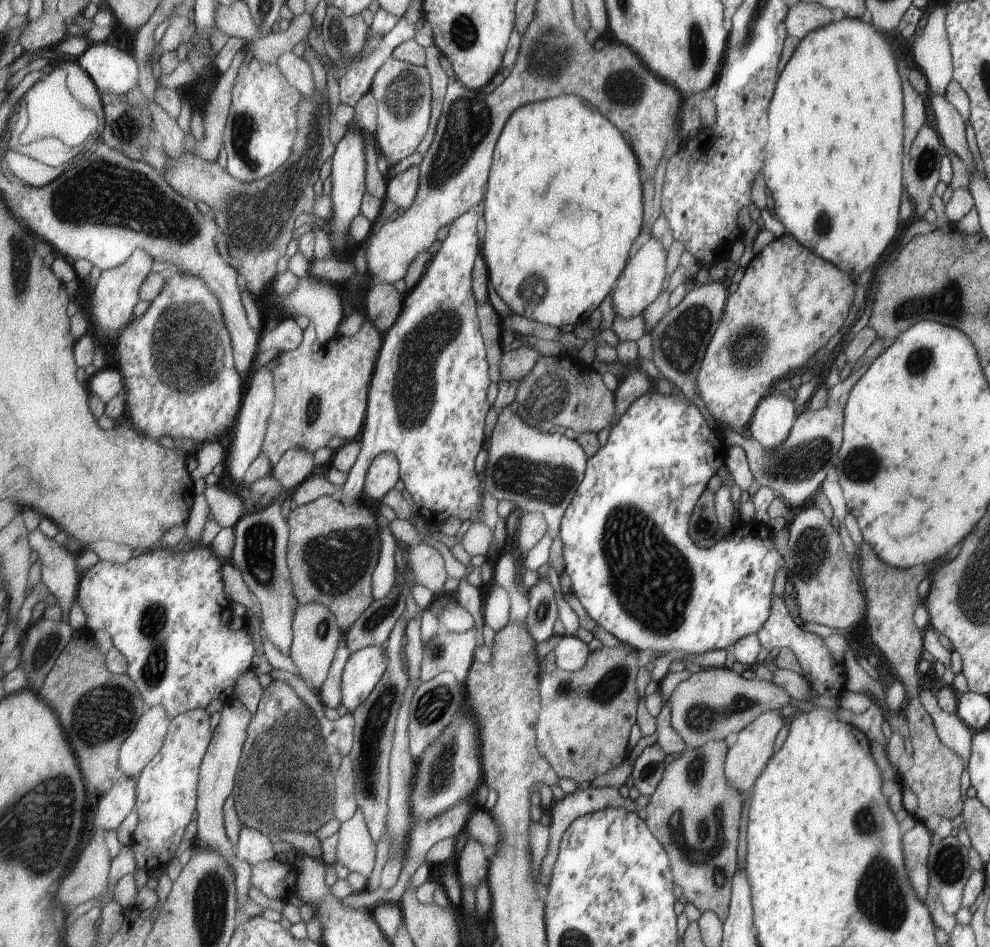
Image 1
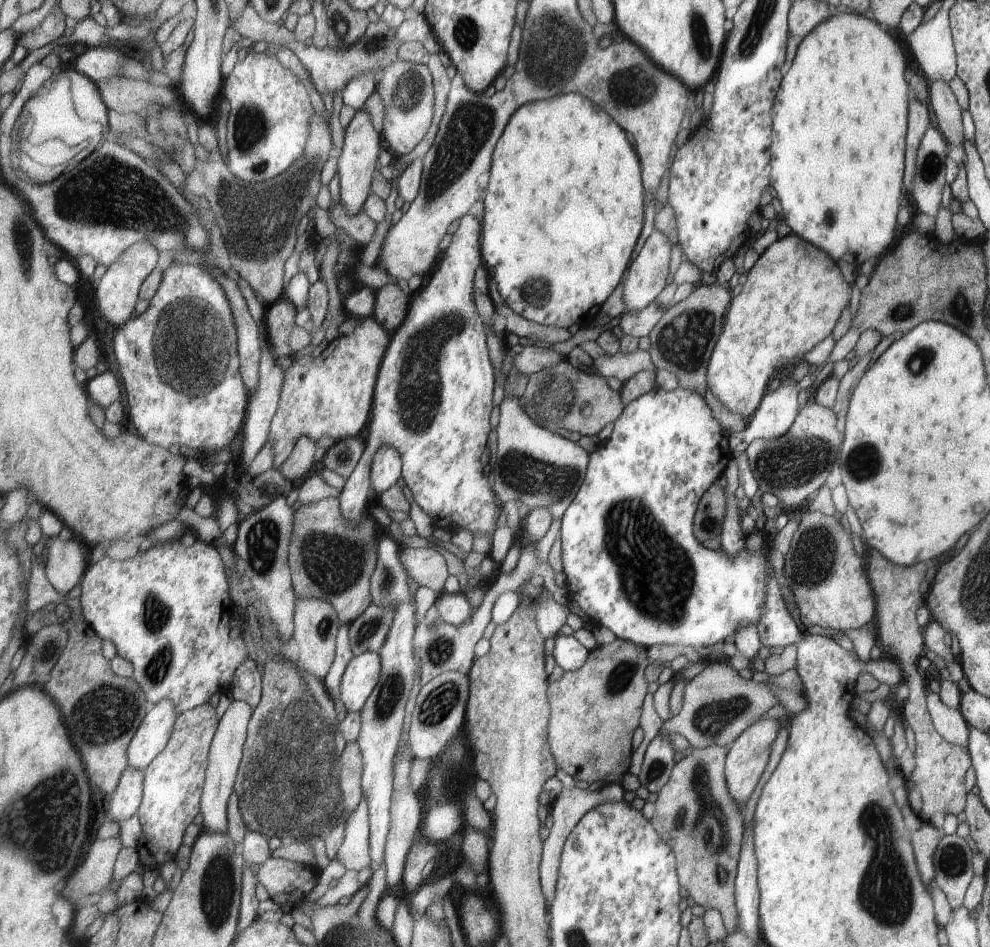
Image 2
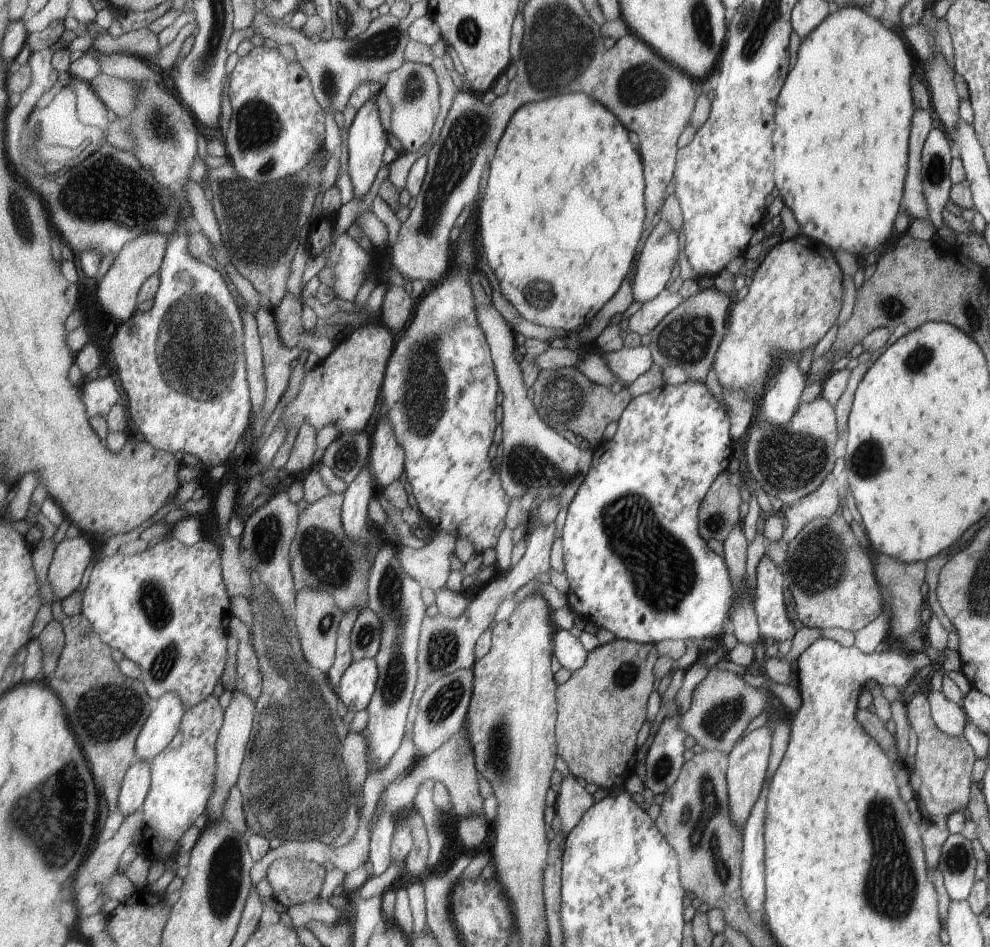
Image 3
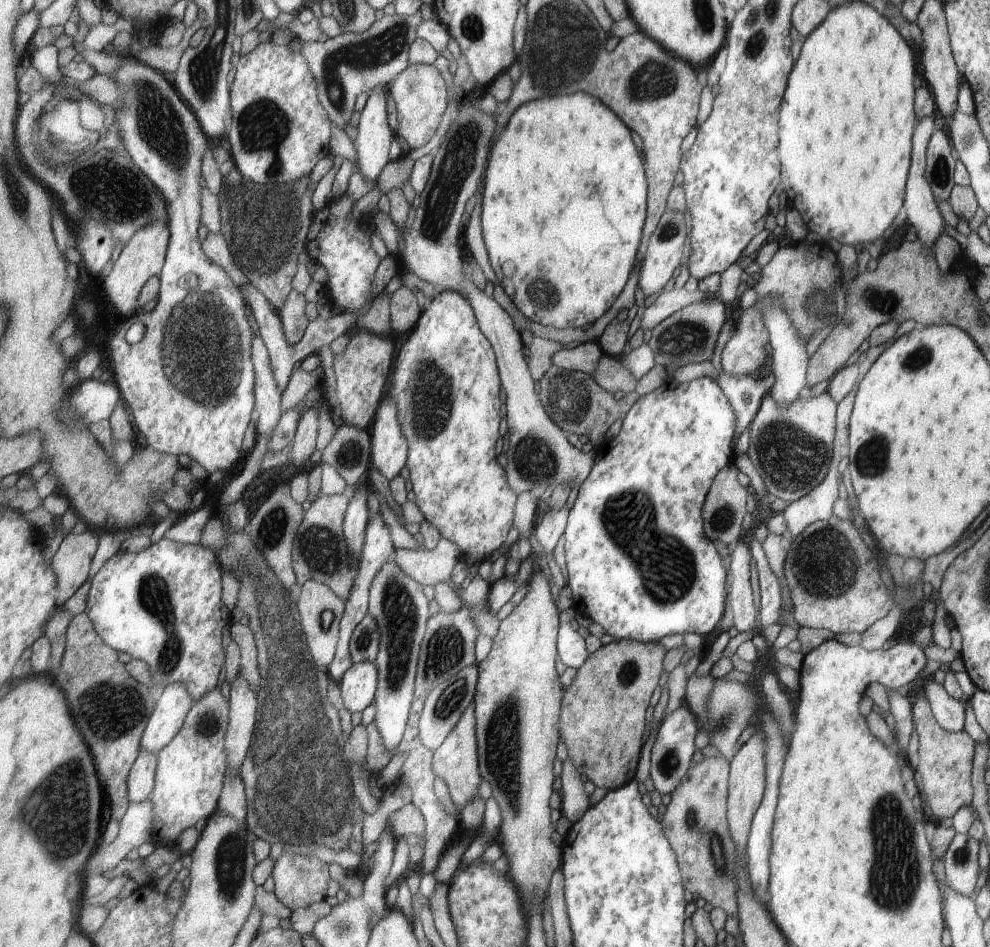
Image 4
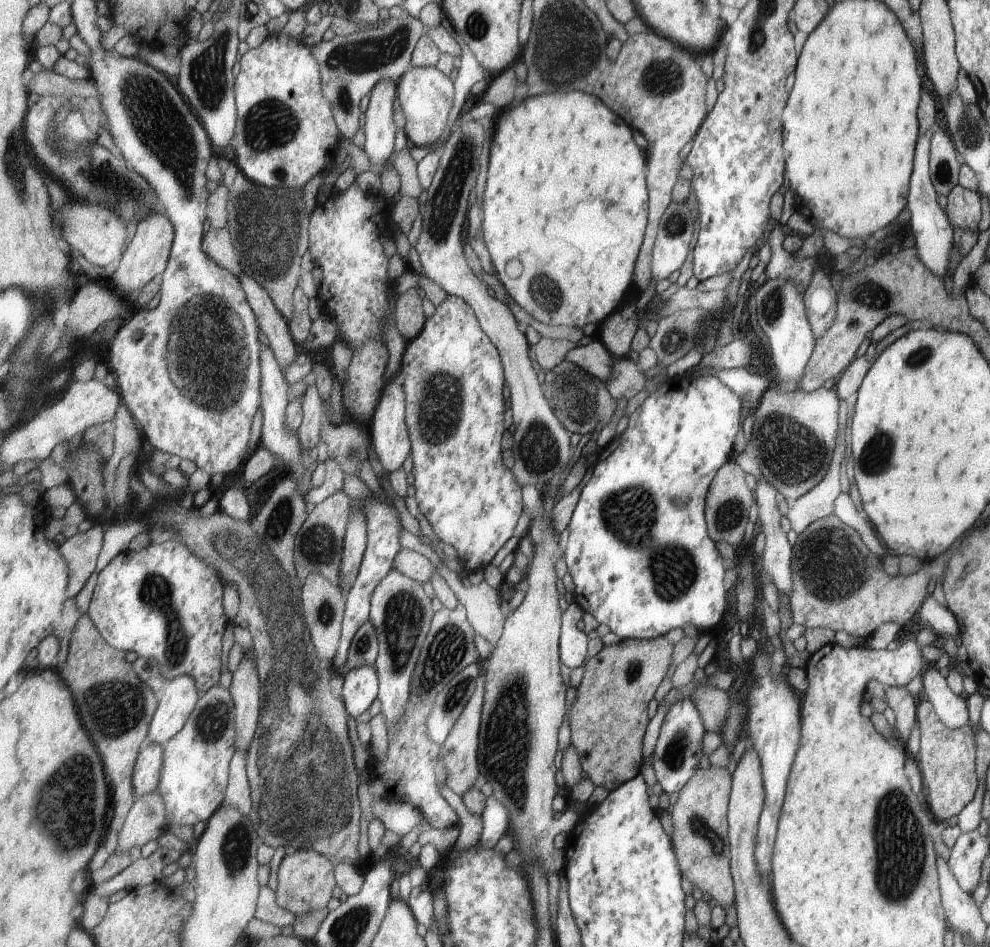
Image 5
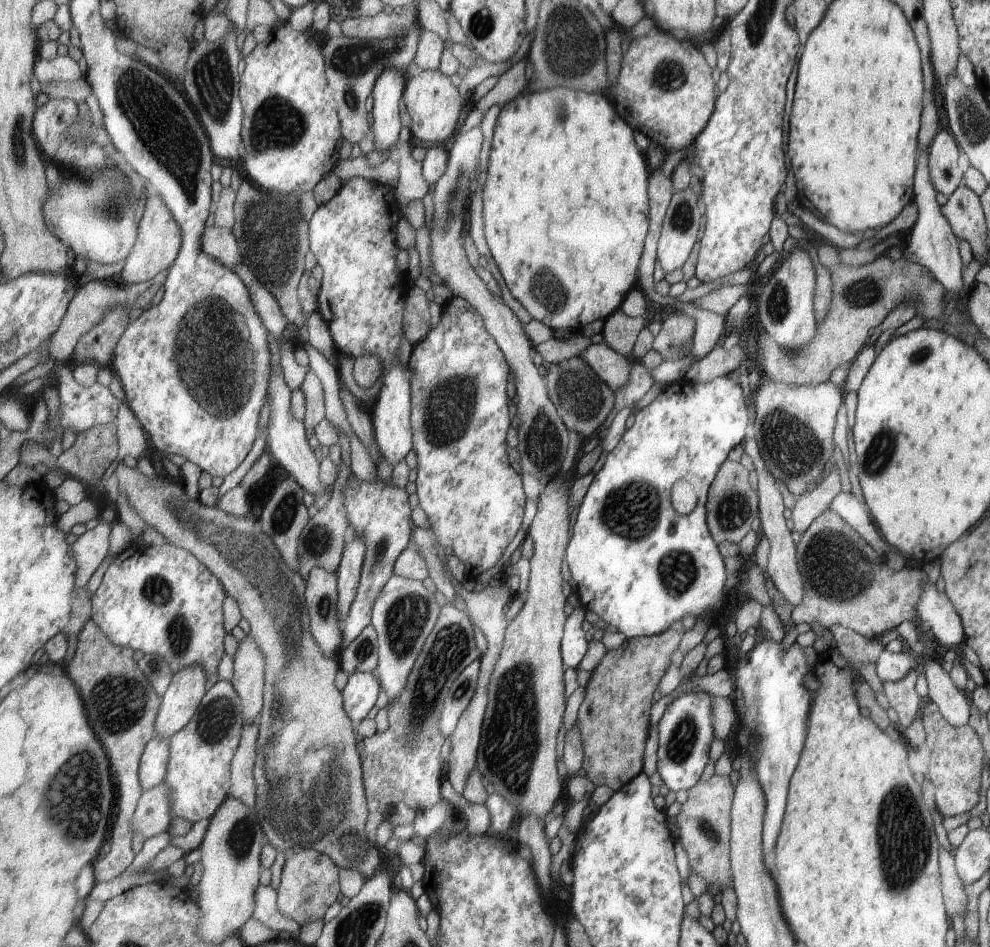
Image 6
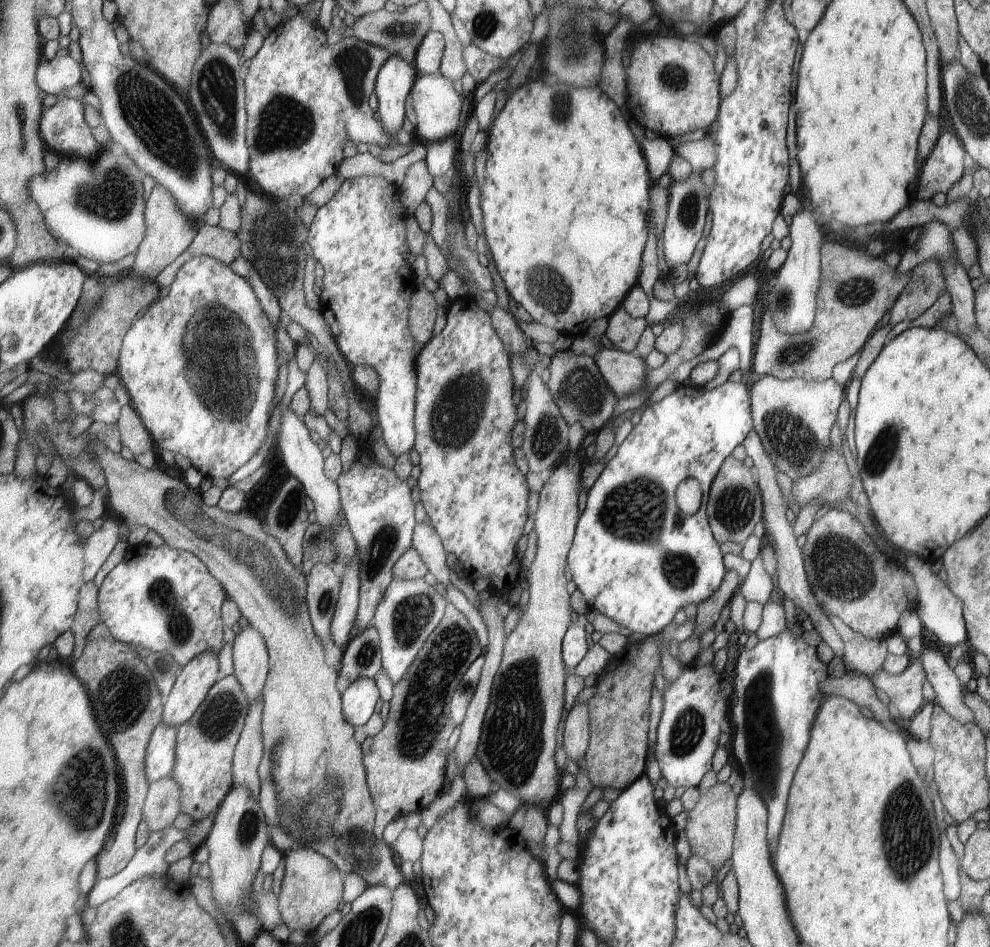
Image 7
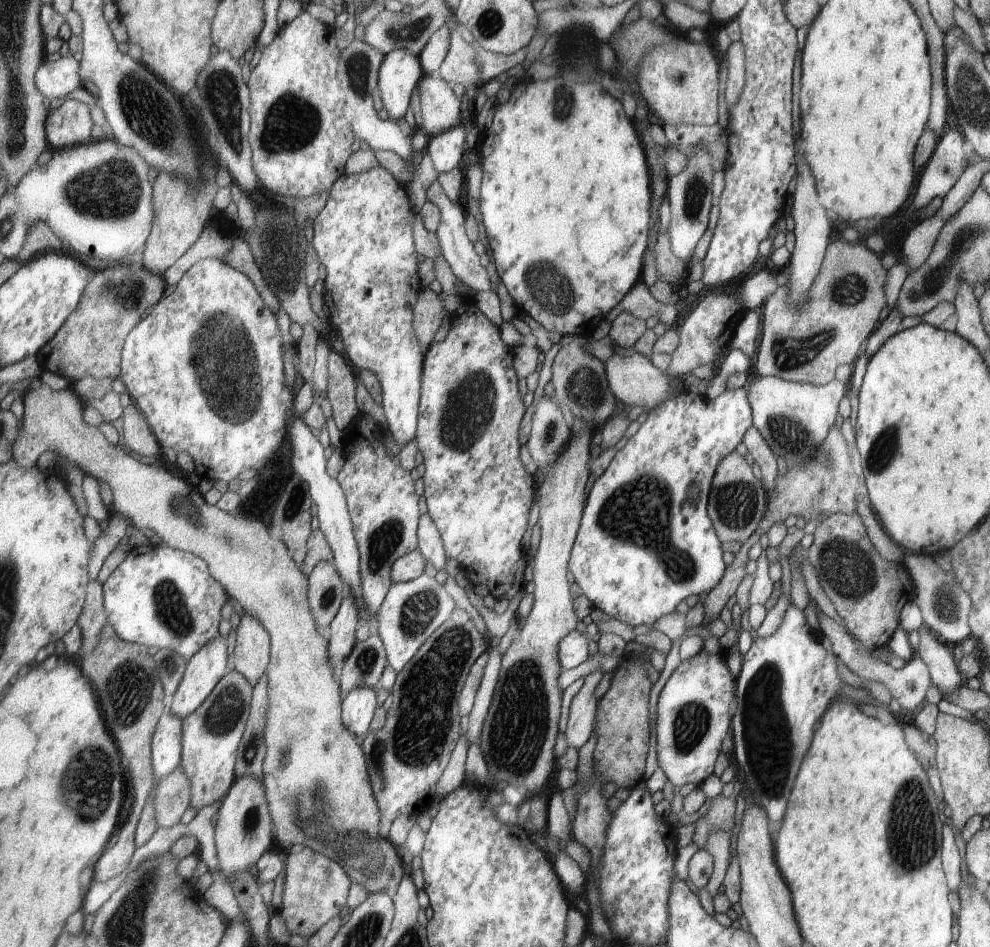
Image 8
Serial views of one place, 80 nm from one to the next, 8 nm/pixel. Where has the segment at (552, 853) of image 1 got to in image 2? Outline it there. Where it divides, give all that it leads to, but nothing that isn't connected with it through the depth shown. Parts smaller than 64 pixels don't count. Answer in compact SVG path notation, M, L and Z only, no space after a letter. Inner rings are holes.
M620 782L611 783L608 785L603 784L597 791L589 791L587 789L579 789L577 787L571 787L561 789L558 795L555 795L551 800L548 809L552 818L552 826L549 829L549 836L547 840L544 840L544 856L543 863L540 868L542 876L542 889L545 893L548 904L552 903L556 878L558 877L558 862L560 861L560 854L562 853L562 846L567 838L569 832L576 822L579 822L581 816L583 816L587 810L593 808L596 804L603 804L606 802L618 801L623 796L624 789L621 787Z

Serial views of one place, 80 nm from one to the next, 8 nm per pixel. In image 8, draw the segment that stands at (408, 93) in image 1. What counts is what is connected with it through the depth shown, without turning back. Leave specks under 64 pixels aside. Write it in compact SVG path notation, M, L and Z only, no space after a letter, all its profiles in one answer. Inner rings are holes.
M438 74L425 75L419 84L420 106L423 122L420 130L427 136L433 138L450 128L461 124L461 98L455 94L453 84L448 80L442 79Z

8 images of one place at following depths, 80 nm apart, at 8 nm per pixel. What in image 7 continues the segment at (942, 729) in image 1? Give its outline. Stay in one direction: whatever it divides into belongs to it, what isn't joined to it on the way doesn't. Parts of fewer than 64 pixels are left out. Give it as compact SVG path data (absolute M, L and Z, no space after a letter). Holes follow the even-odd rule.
M926 643L915 656L921 661L926 674L926 681L934 690L933 704L940 706L956 721L961 723L973 722L973 712L962 701L964 688L961 687L953 669L947 665L945 656Z

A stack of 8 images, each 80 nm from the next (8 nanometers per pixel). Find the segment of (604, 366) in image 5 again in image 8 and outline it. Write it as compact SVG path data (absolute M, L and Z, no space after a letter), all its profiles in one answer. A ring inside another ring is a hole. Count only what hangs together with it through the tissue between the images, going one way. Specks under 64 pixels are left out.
M614 353L607 361L605 361L605 372L608 380L609 388L623 404L630 407L641 406L646 411L656 407L660 402L673 398L676 394L671 389L671 377L667 373L663 373L655 365L649 357L634 353L632 356L620 356Z

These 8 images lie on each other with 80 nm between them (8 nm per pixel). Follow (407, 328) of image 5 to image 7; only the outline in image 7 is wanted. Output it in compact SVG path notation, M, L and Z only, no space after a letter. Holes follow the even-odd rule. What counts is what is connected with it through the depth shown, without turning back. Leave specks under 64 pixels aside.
M416 284L413 292L412 311L409 314L409 328L416 342L425 345L433 338L433 328L437 322L437 300L433 292L429 292L423 284Z

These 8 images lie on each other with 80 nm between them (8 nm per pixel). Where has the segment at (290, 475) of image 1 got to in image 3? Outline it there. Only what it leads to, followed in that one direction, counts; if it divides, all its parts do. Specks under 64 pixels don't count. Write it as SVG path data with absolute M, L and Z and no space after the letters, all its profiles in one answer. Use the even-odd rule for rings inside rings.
M305 423L299 431L292 455L285 466L295 476L300 472L309 470L314 462L313 456L315 456L315 450L317 450L317 431L311 423Z

